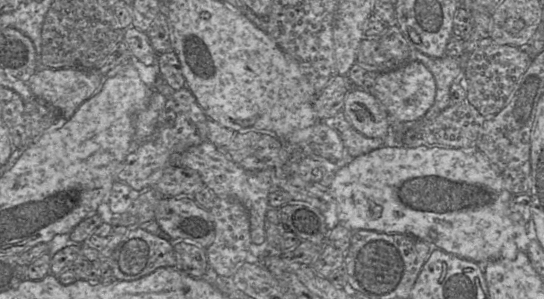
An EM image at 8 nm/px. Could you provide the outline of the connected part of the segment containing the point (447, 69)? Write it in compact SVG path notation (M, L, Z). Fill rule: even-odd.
M410 49L410 60L421 62L432 73L436 83L435 101L422 121L431 121L450 105L450 88L463 69L458 59L448 56L433 58L417 49Z

